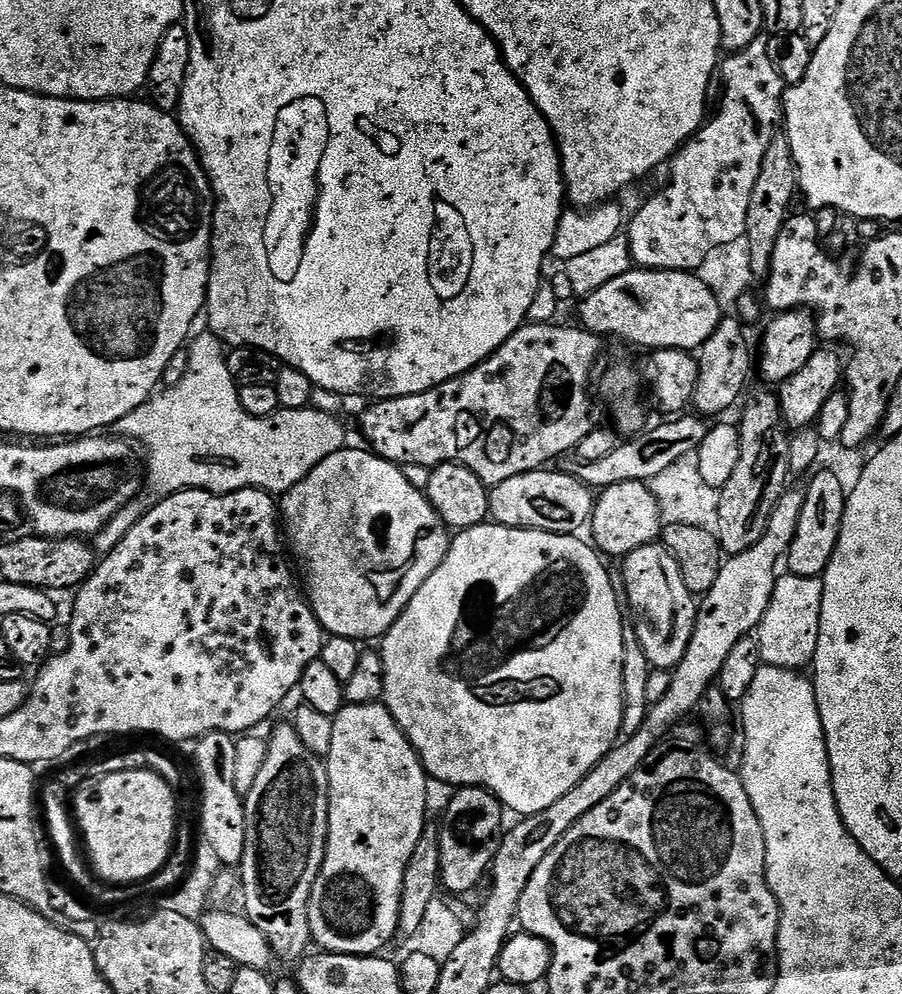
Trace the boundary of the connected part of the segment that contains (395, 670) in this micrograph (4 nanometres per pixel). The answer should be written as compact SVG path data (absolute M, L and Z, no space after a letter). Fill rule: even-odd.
M485 522L485 523L482 523L482 524L479 524L479 525L478 525L478 526L474 526L474 527L473 527L473 528L466 528L466 529L463 529L463 531L461 531L461 532L460 532L460 533L459 533L459 535L457 535L457 536L460 536L460 537L458 537L458 538L457 538L457 540L456 540L456 537L455 537L455 539L453 539L453 540L452 540L452 541L451 541L451 543L449 543L449 546L448 546L448 552L447 552L447 553L446 553L446 554L445 554L445 556L444 556L444 561L442 561L442 562L441 562L441 564L440 564L440 565L439 565L439 566L438 566L438 570L434 570L434 574L430 574L430 578L426 578L426 582L422 582L422 586L421 586L421 587L420 587L420 589L419 589L419 590L418 590L418 594L414 594L414 598L410 598L410 602L409 602L409 603L408 603L408 605L407 605L407 606L405 606L405 608L404 608L404 613L402 613L402 614L401 614L401 615L400 615L400 616L399 616L399 617L398 617L398 619L397 619L397 620L396 620L396 621L395 621L395 622L394 622L394 626L393 626L393 627L392 627L392 629L391 629L391 630L390 630L390 631L388 631L388 633L386 633L386 634L385 634L385 636L384 636L384 637L383 637L383 638L382 638L382 643L381 643L381 644L380 644L380 645L379 645L379 648L378 648L378 651L379 651L379 653L380 653L380 662L381 662L381 665L382 665L382 667L383 667L383 669L384 669L384 695L383 695L383 697L382 697L382 703L383 703L383 705L384 705L384 707L385 707L385 708L387 708L387 710L388 710L388 712L389 712L389 713L390 713L390 715L391 715L391 716L393 716L393 717L394 717L394 718L395 718L395 720L396 720L396 725L397 725L397 726L398 726L398 727L400 727L400 728L401 728L401 729L402 729L402 730L403 730L403 732L404 732L404 735L405 735L405 736L407 736L407 737L408 737L408 740L409 740L409 742L411 742L411 744L412 744L412 748L413 748L413 750L415 750L415 752L416 752L416 753L417 753L417 754L419 754L419 755L420 755L420 760L421 760L421 761L422 761L422 763L424 763L424 770L425 770L425 772L427 772L427 773L428 773L428 775L429 775L429 777L431 777L431 779L432 779L432 780L433 780L433 781L436 781L436 780L441 780L441 782L442 782L442 783L444 783L444 784L454 784L454 785L453 785L453 786L466 786L466 787L480 787L480 788L487 788L487 789L488 789L488 790L489 790L489 791L491 791L491 792L492 792L492 793L493 793L493 795L495 795L495 796L496 796L496 797L497 797L497 799L499 799L499 800L500 800L500 802L501 802L501 803L502 803L502 805L503 805L503 807L504 807L504 808L505 808L505 809L507 809L507 811L508 811L508 812L509 812L509 813L510 813L510 811L512 811L512 812L517 812L517 813L516 813L516 814L515 814L515 815L516 815L516 816L517 816L517 817L520 817L520 818L523 818L523 817L526 817L526 816L533 816L533 815L534 815L534 814L538 814L538 813L539 813L539 812L541 812L541 811L542 811L542 810L546 810L546 806L554 806L554 802L558 802L558 798L562 798L562 794L566 794L566 793L567 793L567 792L569 792L569 791L570 791L570 790L574 790L574 786L578 786L578 782L579 782L579 781L580 781L580 780L581 780L581 778L583 778L583 776L584 776L584 775L586 775L586 773L587 773L587 772L588 772L588 771L589 771L589 770L590 770L590 769L592 769L592 768L593 768L593 766L595 766L595 764L596 764L596 763L597 763L597 762L598 762L598 761L600 761L600 759L601 759L601 758L602 758L602 757L604 757L604 755L605 755L605 754L607 754L607 753L608 753L608 752L611 752L611 751L612 751L612 749L613 749L613 747L614 747L614 745L615 745L615 744L616 744L616 743L617 743L617 741L619 741L619 740L620 740L620 739L621 739L621 736L622 736L622 733L621 733L621 730L620 730L620 726L621 726L621 724L622 724L622 718L623 718L623 717L624 717L624 683L623 683L623 682L622 682L622 654L623 654L623 653L624 653L624 643L623 643L623 642L622 642L622 630L623 630L623 629L624 629L624 627L626 627L626 618L625 618L625 615L624 615L624 618L623 618L623 616L622 616L622 615L621 615L621 614L620 614L620 604L621 604L621 608L622 608L622 602L621 602L621 599L620 599L620 602L619 602L619 600L618 600L618 599L617 599L617 598L616 598L616 592L617 592L617 596L618 596L618 588L617 588L617 585L616 585L616 588L615 588L615 586L614 586L614 585L612 585L612 578L611 578L611 576L610 576L610 575L609 575L609 574L608 574L608 568L607 568L607 566L606 566L606 565L604 565L604 564L603 564L603 562L604 562L604 563L605 563L605 561L604 561L604 560L603 560L603 559L602 559L602 556L601 556L601 553L600 553L600 552L599 552L599 551L597 551L597 549L596 549L596 548L595 548L595 547L593 547L593 545L592 545L592 544L591 544L591 543L589 543L589 541L588 541L588 540L587 540L587 539L585 539L585 540L586 540L586 541L584 541L584 540L579 540L579 539L580 539L580 538L581 538L581 537L580 537L580 536L579 536L579 535L576 535L576 534L575 534L575 535L564 535L564 534L562 534L562 533L550 533L550 532L543 532L543 531L542 531L542 530L538 530L538 529L522 529L522 528L508 528L508 527L506 527L506 525L500 525L500 524L498 524L498 523L495 523L495 522Z

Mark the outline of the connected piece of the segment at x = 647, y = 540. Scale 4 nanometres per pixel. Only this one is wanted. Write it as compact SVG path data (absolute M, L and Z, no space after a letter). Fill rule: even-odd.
M627 480L618 486L603 489L595 497L595 508L590 519L591 528L591 539L605 557L623 558L634 550L653 543L661 535L662 521L660 507L651 487L639 480Z

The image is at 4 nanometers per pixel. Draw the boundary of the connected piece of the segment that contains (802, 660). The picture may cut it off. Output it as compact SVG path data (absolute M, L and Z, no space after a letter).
M789 572L777 577L766 614L754 634L764 664L797 671L811 663L817 650L818 630L821 628L823 589L821 577L796 576Z

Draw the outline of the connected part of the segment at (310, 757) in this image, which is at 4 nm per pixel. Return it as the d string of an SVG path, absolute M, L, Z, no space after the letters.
M286 722L267 737L268 753L262 771L254 786L243 797L246 814L246 846L244 858L238 865L240 880L244 883L244 907L242 912L265 935L277 957L299 961L309 951L312 940L308 907L312 887L324 861L328 845L328 766L302 744L293 725Z

